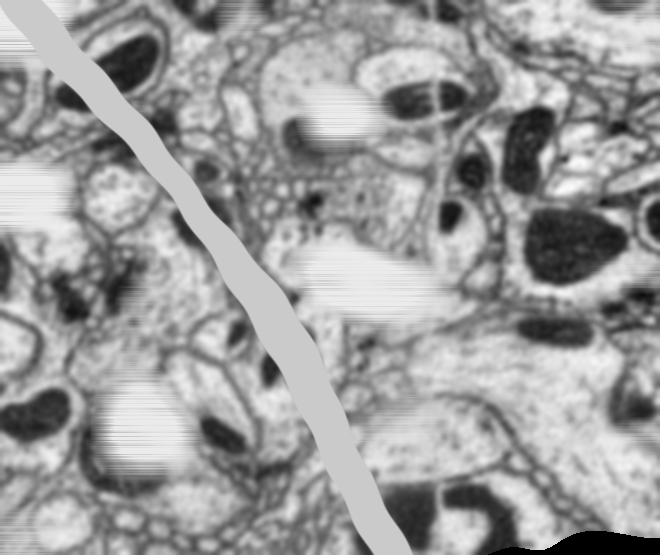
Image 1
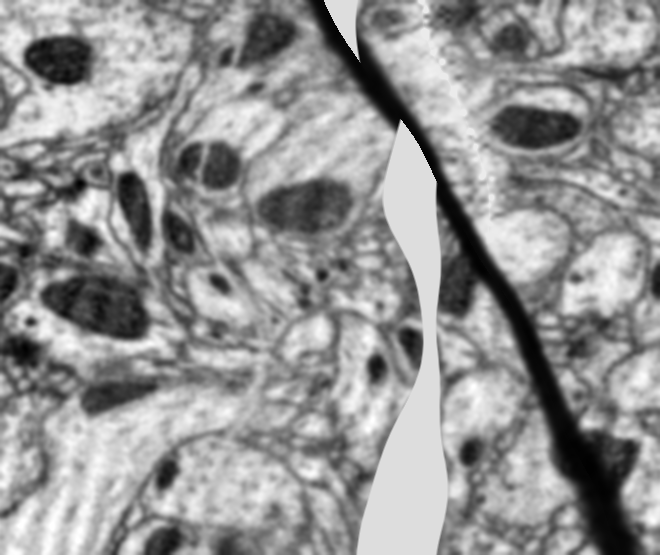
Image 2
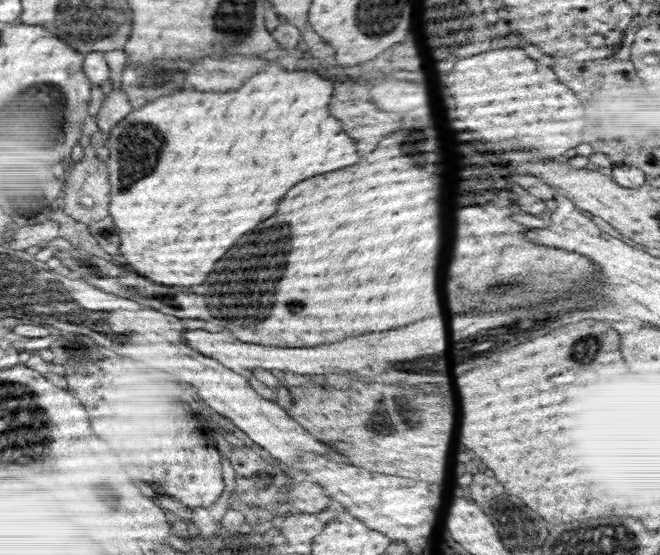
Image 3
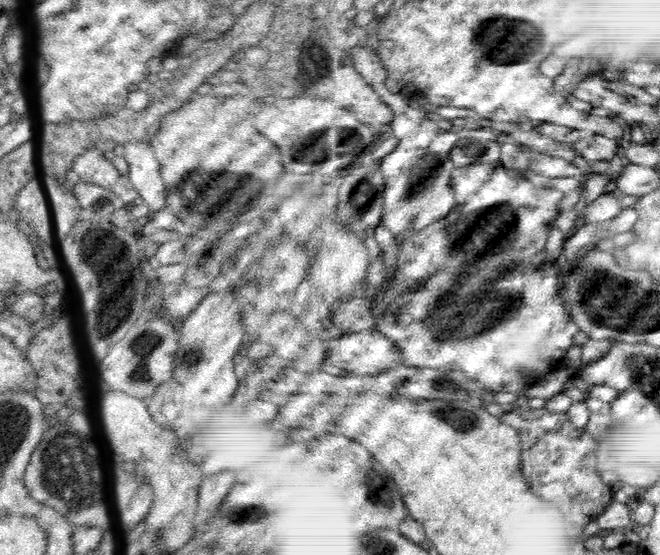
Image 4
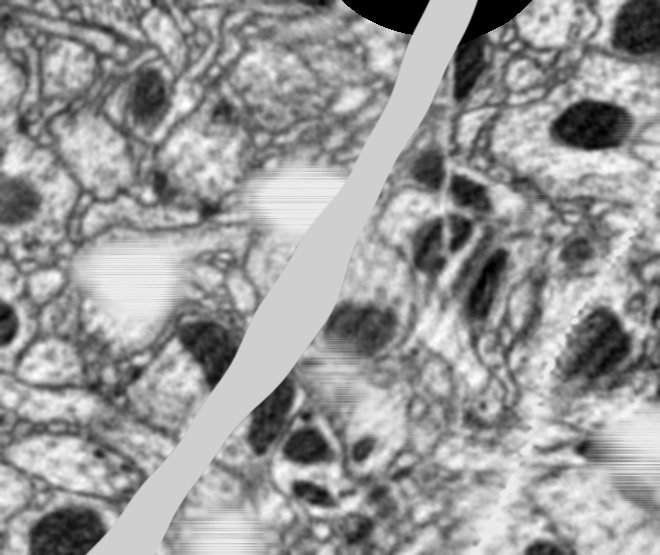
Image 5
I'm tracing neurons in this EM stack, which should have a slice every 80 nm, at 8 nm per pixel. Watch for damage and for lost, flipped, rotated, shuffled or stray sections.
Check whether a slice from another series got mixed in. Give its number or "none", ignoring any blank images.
3

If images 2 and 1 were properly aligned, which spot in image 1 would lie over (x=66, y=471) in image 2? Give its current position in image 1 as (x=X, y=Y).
(x=609, y=404)

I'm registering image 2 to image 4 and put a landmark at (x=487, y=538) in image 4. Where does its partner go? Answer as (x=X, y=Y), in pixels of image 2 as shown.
(x=62, y=538)

